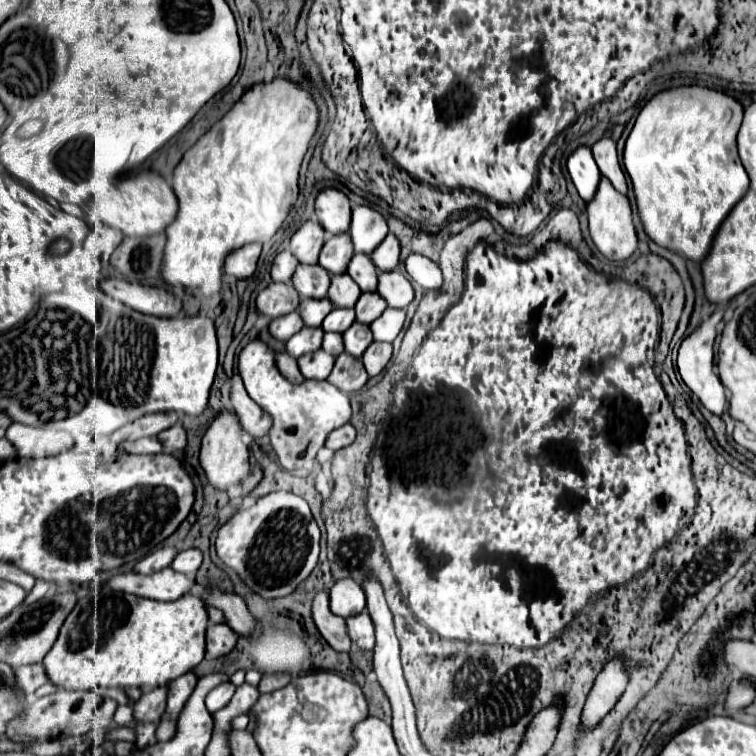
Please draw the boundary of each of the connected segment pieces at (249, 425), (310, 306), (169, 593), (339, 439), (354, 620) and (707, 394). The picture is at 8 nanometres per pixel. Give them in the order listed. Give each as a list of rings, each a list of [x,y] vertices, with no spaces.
[[[238,383],[232,387],[232,395],[230,395],[230,401],[232,401],[232,409],[236,411],[244,431],[248,431],[252,437],[260,439],[264,435],[268,435],[270,427],[272,427],[272,417],[258,407],[258,403],[254,403],[244,385]]]
[[[302,299],[300,301],[300,307],[298,307],[298,313],[302,315],[304,319],[304,325],[308,327],[320,327],[324,317],[334,309],[334,305],[328,301],[328,299],[322,299],[322,301],[316,301],[316,299]]]
[[[166,567],[150,575],[142,575],[136,571],[118,573],[106,585],[112,591],[124,591],[158,601],[174,601],[192,589],[194,579],[184,573],[176,573],[172,567]]]
[[[348,423],[348,425],[342,425],[340,429],[336,429],[336,431],[332,431],[332,433],[328,435],[326,447],[330,447],[332,451],[342,449],[342,447],[350,445],[350,443],[354,441],[354,437],[356,437],[356,429],[354,429],[350,423]]]
[[[368,613],[348,617],[346,623],[348,623],[348,635],[352,643],[356,643],[362,651],[374,649],[374,625]]]
[[[716,309],[700,327],[696,327],[680,345],[678,351],[678,371],[682,381],[690,387],[690,391],[702,401],[702,405],[706,409],[710,409],[716,415],[722,415],[724,405],[726,405],[726,393],[724,393],[724,385],[720,383],[718,375],[714,373],[714,353],[712,353],[712,345],[714,345],[714,337],[716,337],[716,325],[722,319],[722,309]]]

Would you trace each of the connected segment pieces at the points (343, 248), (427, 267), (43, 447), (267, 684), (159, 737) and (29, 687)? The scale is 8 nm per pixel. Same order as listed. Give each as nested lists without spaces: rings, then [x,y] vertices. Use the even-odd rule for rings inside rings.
[[[340,233],[340,235],[332,235],[324,243],[318,263],[330,275],[340,275],[340,273],[346,273],[346,267],[348,267],[348,261],[352,259],[352,255],[354,255],[352,239],[348,237],[348,233]]]
[[[418,253],[410,255],[406,259],[406,271],[408,271],[410,279],[414,279],[424,289],[440,289],[440,285],[442,285],[442,271],[440,271],[438,263],[434,263],[432,259],[428,259],[424,255],[418,255]]]
[[[12,423],[6,439],[16,447],[18,457],[48,457],[64,449],[64,433],[28,427],[22,423]]]
[[[272,673],[272,675],[262,677],[258,689],[260,689],[260,693],[270,693],[270,691],[276,691],[276,689],[288,685],[290,681],[292,681],[292,675],[288,675],[288,673]]]
[[[162,719],[156,725],[156,741],[170,741],[176,735],[176,721]]]
[[[32,663],[32,665],[24,665],[24,667],[16,669],[16,681],[18,681],[20,689],[24,689],[24,693],[30,695],[38,687],[48,683],[48,677],[46,677],[42,663]]]

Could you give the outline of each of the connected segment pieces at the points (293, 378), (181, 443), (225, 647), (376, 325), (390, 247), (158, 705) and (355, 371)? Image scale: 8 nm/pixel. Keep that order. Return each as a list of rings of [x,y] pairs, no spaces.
[[[278,353],[278,355],[276,355],[276,363],[278,363],[280,373],[282,373],[290,383],[302,383],[302,381],[304,381],[304,377],[302,377],[302,373],[300,373],[294,357],[288,357],[286,353]]]
[[[174,425],[172,429],[164,429],[164,433],[158,433],[158,439],[164,445],[166,453],[182,451],[186,447],[186,431],[182,425]]]
[[[214,625],[206,633],[206,659],[218,659],[222,655],[228,655],[238,637],[232,637],[232,629],[228,625]]]
[[[388,307],[370,325],[370,329],[374,333],[374,341],[388,341],[388,343],[392,343],[398,337],[398,333],[402,331],[404,317],[406,317],[406,311],[404,309],[392,309],[392,307]]]
[[[388,233],[386,239],[370,255],[380,271],[392,271],[400,261],[400,241],[394,233]]]
[[[156,687],[156,689],[144,693],[134,703],[134,719],[140,723],[160,721],[164,709],[166,709],[166,687]]]
[[[342,353],[340,357],[336,357],[336,365],[334,365],[328,381],[332,385],[336,385],[338,389],[342,389],[342,393],[350,395],[364,387],[364,383],[368,381],[368,373],[358,357]]]

